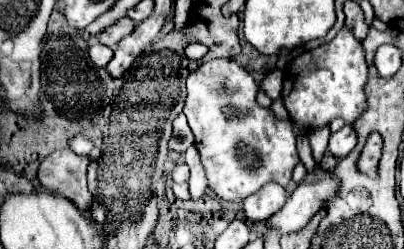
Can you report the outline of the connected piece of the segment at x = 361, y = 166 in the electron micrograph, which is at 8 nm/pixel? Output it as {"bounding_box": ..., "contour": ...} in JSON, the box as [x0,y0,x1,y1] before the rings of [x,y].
{"bounding_box":[357,133,383,177],"contour":[[[371,133],[367,137],[367,143],[359,155],[359,161],[357,161],[357,169],[361,173],[365,173],[367,177],[377,177],[377,165],[379,165],[379,159],[381,159],[381,153],[383,153],[383,137],[379,133]]]}

